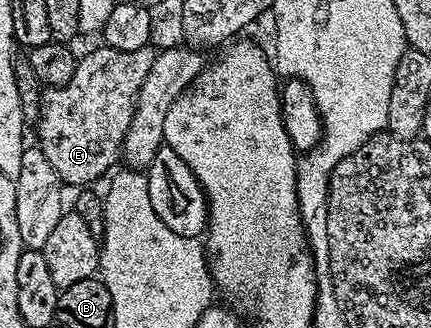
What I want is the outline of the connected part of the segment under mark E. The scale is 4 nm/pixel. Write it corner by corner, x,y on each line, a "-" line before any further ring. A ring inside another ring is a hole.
107,47
99,48
90,50
85,57
81,56
77,60
76,66
80,68
80,73
74,71
74,75
76,77
100,77
100,89
96,89
96,93
100,93
100,109
92,105
92,101
96,101
92,93
68,93
68,89
62,86
61,89
45,88
40,94
40,117
34,125
36,137
40,140
37,141
38,147
46,155
46,159
50,159
50,167
54,167
54,171
65,186
91,186
91,181
98,180
115,163
116,157
118,161
128,128
132,125
132,116
136,110
136,97
140,94
142,83
157,54
157,50
152,47
138,51
114,51

